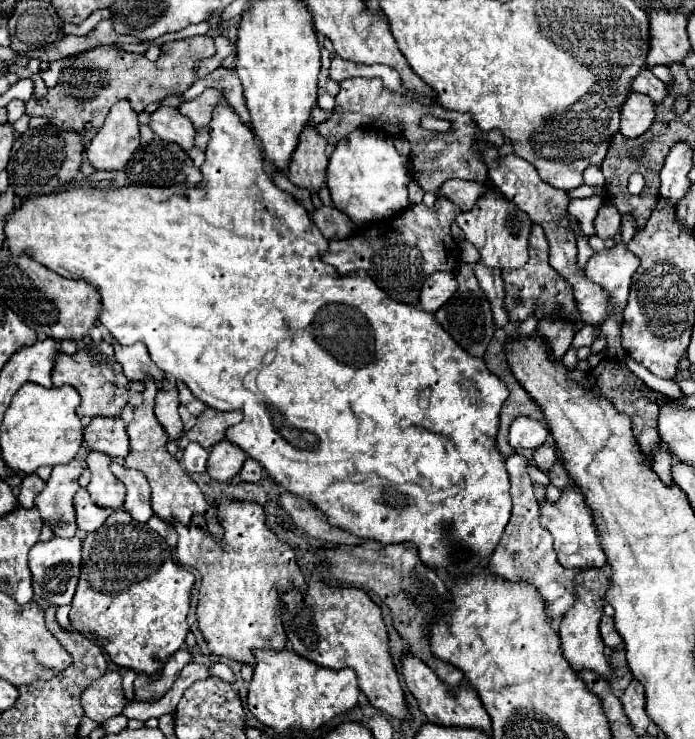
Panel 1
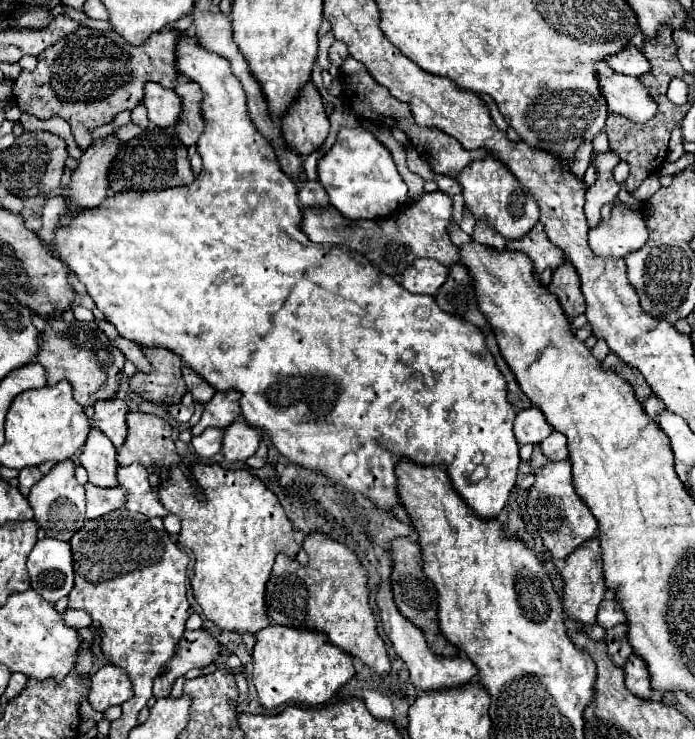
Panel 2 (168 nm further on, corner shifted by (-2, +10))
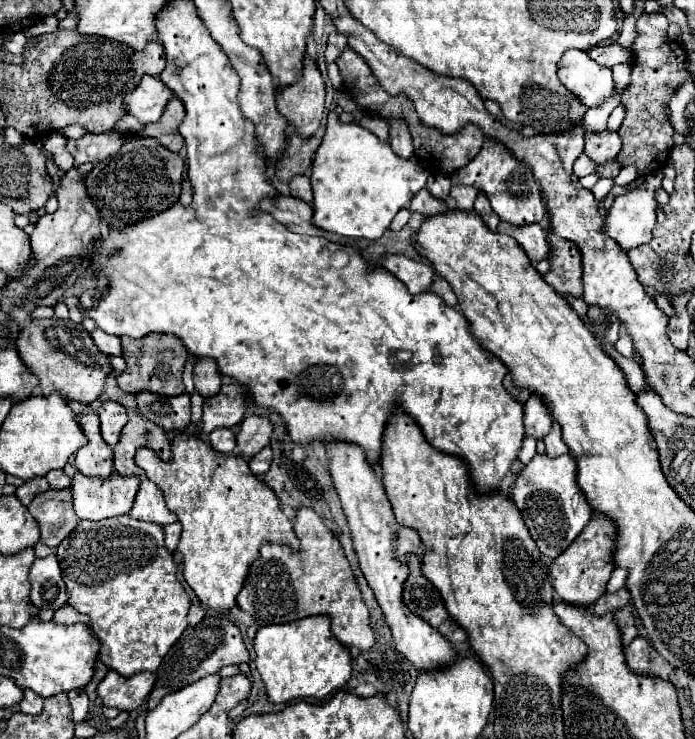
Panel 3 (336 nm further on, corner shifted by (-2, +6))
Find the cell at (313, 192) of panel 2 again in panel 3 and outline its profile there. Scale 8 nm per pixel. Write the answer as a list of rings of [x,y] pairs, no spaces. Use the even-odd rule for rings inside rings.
[[[303,174],[293,176],[293,178],[291,178],[291,182],[289,182],[289,188],[291,188],[291,196],[295,196],[295,198],[299,198],[299,200],[307,202],[307,204],[311,204],[311,202],[313,202],[311,182],[309,182],[309,178],[307,178],[307,176],[303,176]]]

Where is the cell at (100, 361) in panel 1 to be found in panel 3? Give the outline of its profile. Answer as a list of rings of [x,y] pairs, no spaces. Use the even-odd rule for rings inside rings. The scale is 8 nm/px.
[[[31,320],[17,338],[17,352],[23,364],[39,378],[43,396],[59,392],[65,400],[91,404],[99,398],[105,378],[111,372],[107,356],[97,352],[97,346],[89,340],[85,328],[71,320]]]

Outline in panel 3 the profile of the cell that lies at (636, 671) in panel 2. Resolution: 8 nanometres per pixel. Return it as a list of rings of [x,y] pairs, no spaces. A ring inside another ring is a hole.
[[[637,636],[625,650],[627,656],[627,664],[633,672],[637,674],[649,674],[649,652],[651,652],[651,644],[647,638]]]

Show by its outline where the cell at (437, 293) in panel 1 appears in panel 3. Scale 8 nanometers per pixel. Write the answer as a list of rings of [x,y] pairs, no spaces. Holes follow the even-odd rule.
[[[385,254],[377,262],[371,262],[371,266],[381,266],[387,272],[391,272],[395,278],[399,278],[411,294],[421,294],[429,290],[429,284],[433,282],[433,268],[425,262],[417,262],[405,256],[397,254]]]

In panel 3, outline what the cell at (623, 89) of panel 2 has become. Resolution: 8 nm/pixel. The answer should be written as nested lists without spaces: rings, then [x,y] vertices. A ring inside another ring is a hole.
[[[571,48],[557,64],[561,84],[575,94],[585,106],[597,106],[605,96],[613,94],[613,74],[609,68],[589,60],[583,50]]]

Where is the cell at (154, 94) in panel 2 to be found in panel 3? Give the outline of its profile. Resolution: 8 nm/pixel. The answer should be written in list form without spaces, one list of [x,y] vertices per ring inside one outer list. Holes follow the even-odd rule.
[[[143,76],[139,86],[125,96],[125,108],[141,124],[157,122],[173,92],[155,76]]]

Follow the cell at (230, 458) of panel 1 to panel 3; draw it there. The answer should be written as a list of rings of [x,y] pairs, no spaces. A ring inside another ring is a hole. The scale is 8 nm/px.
[[[247,416],[237,430],[237,452],[245,458],[255,456],[263,450],[273,434],[273,424],[269,418],[263,416]]]

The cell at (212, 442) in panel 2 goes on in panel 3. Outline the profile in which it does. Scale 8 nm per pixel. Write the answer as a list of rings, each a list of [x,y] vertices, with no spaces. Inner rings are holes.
[[[217,428],[213,434],[209,434],[209,442],[217,452],[233,452],[237,446],[235,432],[229,428]]]

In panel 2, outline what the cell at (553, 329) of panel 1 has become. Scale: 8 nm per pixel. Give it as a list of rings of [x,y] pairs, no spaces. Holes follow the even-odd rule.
[[[565,262],[565,264],[561,264],[561,268],[553,270],[553,280],[547,286],[547,290],[557,296],[569,322],[573,322],[579,314],[585,312],[583,294],[579,288],[579,276],[577,276],[573,264]]]

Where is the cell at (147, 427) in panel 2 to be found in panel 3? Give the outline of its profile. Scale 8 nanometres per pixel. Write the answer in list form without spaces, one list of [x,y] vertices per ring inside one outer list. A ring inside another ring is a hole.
[[[129,410],[129,422],[123,426],[121,438],[113,448],[113,466],[119,474],[129,476],[129,474],[139,474],[143,472],[133,464],[133,456],[137,448],[147,446],[160,456],[164,462],[171,459],[171,444],[163,428],[157,428],[157,424],[145,420],[139,416],[139,412]]]

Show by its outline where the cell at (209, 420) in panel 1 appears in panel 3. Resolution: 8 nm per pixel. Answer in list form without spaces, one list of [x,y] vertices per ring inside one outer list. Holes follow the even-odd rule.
[[[225,384],[215,396],[205,398],[203,404],[203,426],[205,434],[217,428],[233,428],[243,420],[247,408],[247,394],[241,384]]]

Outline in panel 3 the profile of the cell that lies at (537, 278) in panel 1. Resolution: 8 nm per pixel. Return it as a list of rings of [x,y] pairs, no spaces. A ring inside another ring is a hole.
[[[499,222],[499,232],[509,234],[519,242],[519,246],[527,252],[531,262],[545,260],[549,254],[549,244],[547,244],[547,234],[539,224],[525,224],[525,226],[513,226],[507,222]]]

